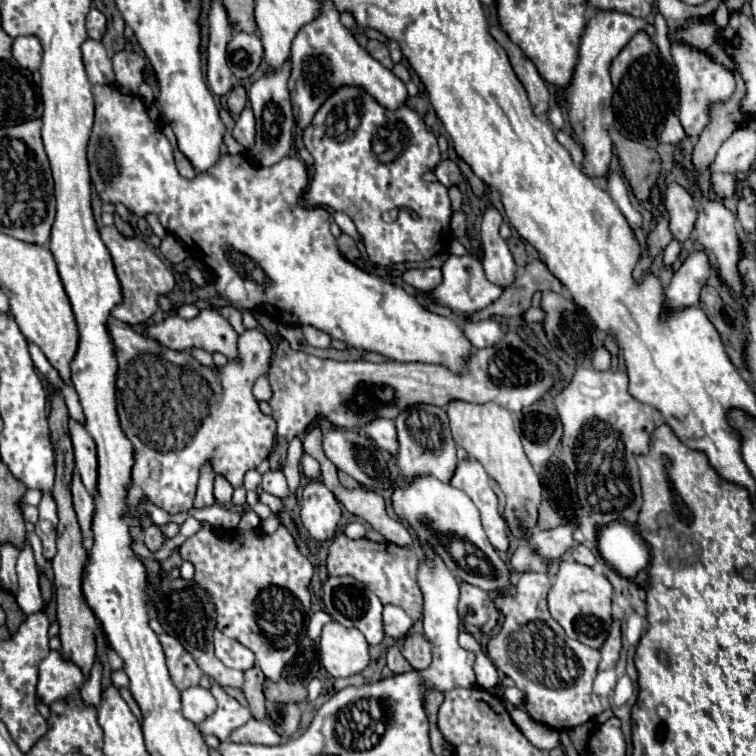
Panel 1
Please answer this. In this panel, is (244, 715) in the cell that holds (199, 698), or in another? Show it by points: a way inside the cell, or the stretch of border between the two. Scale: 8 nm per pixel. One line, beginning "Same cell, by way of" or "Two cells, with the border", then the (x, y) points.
Two cells, with the border (197, 725), (200, 725), (204, 720), (206, 720), (206, 718), (209, 718), (216, 711), (217, 702), (214, 696), (212, 696), (211, 691)

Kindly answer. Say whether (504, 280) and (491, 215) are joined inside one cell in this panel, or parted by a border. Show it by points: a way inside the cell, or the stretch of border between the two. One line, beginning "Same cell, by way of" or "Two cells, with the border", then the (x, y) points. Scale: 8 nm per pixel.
Same cell, by way of (507, 270), (496, 239)

